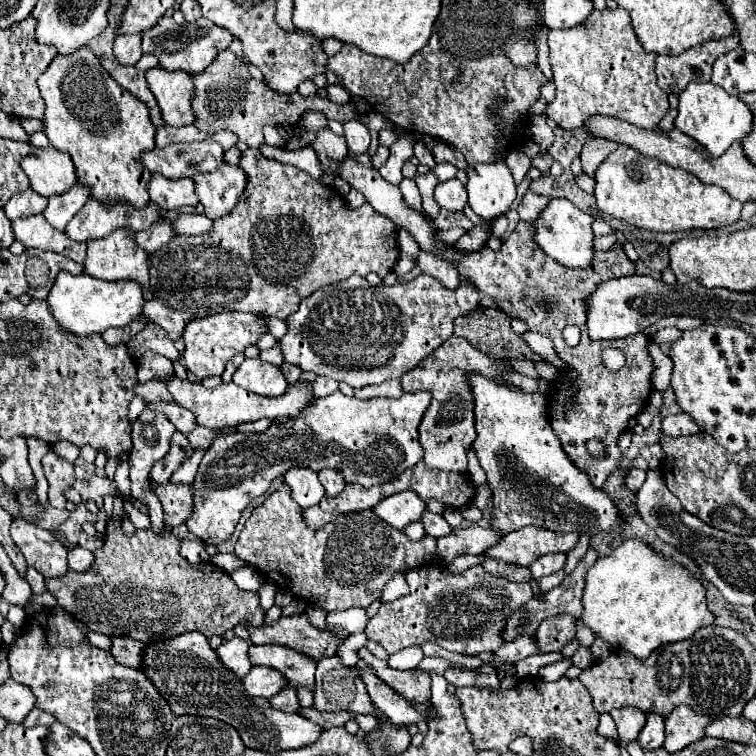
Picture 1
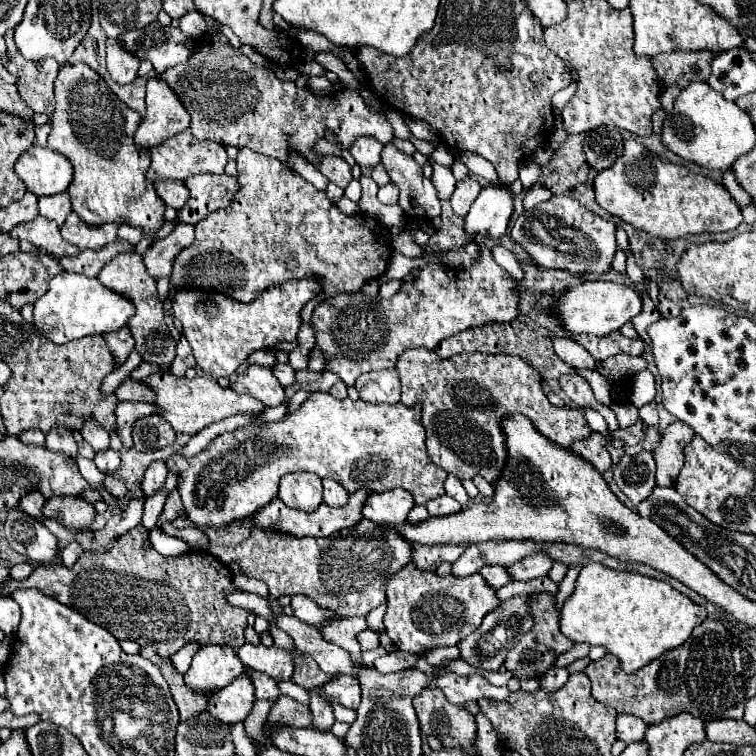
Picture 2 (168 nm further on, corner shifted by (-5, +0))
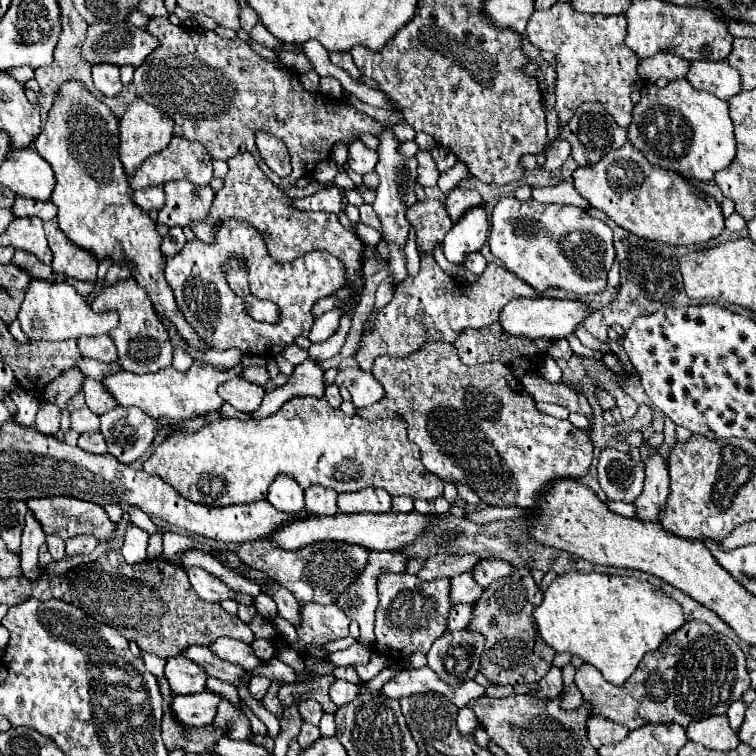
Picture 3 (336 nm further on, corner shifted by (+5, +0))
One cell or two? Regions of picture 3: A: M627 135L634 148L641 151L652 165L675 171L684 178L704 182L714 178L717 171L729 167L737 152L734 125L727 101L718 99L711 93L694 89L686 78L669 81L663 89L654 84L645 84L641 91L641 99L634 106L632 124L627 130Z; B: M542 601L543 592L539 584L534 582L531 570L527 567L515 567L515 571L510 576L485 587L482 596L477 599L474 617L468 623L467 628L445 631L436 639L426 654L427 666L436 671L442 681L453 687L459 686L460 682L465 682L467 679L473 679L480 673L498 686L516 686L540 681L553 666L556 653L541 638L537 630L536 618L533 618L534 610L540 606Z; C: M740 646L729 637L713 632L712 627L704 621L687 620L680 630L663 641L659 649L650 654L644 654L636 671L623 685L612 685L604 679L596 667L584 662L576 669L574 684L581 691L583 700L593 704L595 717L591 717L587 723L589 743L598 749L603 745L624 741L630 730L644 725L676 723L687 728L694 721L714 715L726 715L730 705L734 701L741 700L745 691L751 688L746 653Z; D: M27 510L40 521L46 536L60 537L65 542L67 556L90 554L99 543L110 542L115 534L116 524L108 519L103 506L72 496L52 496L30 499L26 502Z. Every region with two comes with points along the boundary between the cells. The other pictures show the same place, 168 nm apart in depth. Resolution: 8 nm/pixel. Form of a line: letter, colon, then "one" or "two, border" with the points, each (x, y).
A: one
B: two, border (467, 629), (477, 630), (484, 638), (483, 653), (480, 660), (481, 672)
C: two, border (595, 716), (601, 715), (610, 718), (631, 729)
D: two, border (65, 542), (75, 534), (91, 534), (99, 542)

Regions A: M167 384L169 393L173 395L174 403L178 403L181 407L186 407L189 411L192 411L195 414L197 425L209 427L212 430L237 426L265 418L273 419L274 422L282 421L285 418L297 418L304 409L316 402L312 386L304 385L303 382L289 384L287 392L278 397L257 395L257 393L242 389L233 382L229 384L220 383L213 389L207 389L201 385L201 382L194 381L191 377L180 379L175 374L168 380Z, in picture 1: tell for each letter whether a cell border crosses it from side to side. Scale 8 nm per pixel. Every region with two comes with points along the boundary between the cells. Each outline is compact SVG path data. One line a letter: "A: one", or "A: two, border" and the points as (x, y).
A: one

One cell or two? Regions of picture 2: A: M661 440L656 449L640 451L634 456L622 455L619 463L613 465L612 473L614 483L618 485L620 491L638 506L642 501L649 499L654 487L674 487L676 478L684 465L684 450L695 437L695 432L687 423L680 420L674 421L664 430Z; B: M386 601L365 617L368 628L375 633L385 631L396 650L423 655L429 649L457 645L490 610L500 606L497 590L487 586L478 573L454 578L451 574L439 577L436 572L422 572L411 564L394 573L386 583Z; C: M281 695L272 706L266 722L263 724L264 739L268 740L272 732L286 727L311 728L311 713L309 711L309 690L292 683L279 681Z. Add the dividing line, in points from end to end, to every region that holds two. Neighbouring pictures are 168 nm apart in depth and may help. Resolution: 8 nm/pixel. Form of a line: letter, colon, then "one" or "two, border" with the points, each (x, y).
A: two, border (653, 449), (653, 459), (656, 467), (654, 480), (656, 485)
B: two, border (385, 602), (385, 612), (382, 618), (385, 630)
C: two, border (281, 695), (287, 694), (308, 706)

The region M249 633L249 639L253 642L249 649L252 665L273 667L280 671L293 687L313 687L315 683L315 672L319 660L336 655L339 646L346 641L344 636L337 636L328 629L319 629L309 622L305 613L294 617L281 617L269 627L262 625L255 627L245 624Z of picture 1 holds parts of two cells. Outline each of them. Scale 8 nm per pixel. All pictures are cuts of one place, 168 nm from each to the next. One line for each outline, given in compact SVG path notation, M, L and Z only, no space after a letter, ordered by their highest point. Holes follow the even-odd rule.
M305 613L294 617L281 617L269 627L245 624L252 645L278 644L291 647L301 654L309 655L319 662L325 657L336 655L339 646L346 641L328 629L319 629L309 622Z
M251 645L249 655L252 665L273 667L280 671L293 687L313 687L318 662L286 645Z

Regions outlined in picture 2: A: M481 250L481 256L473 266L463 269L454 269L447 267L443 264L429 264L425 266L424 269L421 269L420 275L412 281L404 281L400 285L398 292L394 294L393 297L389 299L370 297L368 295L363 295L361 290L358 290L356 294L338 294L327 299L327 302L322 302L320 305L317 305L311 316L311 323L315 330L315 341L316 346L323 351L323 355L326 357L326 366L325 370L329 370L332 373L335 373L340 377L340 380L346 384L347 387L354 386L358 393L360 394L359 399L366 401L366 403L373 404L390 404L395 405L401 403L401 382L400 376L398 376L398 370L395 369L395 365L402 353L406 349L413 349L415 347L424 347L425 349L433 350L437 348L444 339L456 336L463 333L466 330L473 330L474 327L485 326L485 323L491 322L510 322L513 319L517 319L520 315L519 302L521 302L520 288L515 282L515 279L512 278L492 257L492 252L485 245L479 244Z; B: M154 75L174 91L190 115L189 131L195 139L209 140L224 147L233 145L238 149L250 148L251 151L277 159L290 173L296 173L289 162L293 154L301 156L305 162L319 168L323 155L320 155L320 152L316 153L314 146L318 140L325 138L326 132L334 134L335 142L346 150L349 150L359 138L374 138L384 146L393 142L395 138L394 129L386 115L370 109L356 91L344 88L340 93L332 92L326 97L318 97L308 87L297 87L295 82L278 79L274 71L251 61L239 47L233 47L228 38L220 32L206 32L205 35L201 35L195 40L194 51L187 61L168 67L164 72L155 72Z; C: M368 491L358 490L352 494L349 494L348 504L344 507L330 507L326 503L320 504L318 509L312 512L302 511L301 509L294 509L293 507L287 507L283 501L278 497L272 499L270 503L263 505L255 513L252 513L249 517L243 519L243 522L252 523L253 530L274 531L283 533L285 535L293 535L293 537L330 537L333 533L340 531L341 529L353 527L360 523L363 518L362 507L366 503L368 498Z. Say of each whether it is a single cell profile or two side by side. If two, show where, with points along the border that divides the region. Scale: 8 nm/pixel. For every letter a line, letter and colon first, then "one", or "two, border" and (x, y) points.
A: two, border (394, 368), (365, 372), (354, 381), (353, 385)
B: one
C: one

